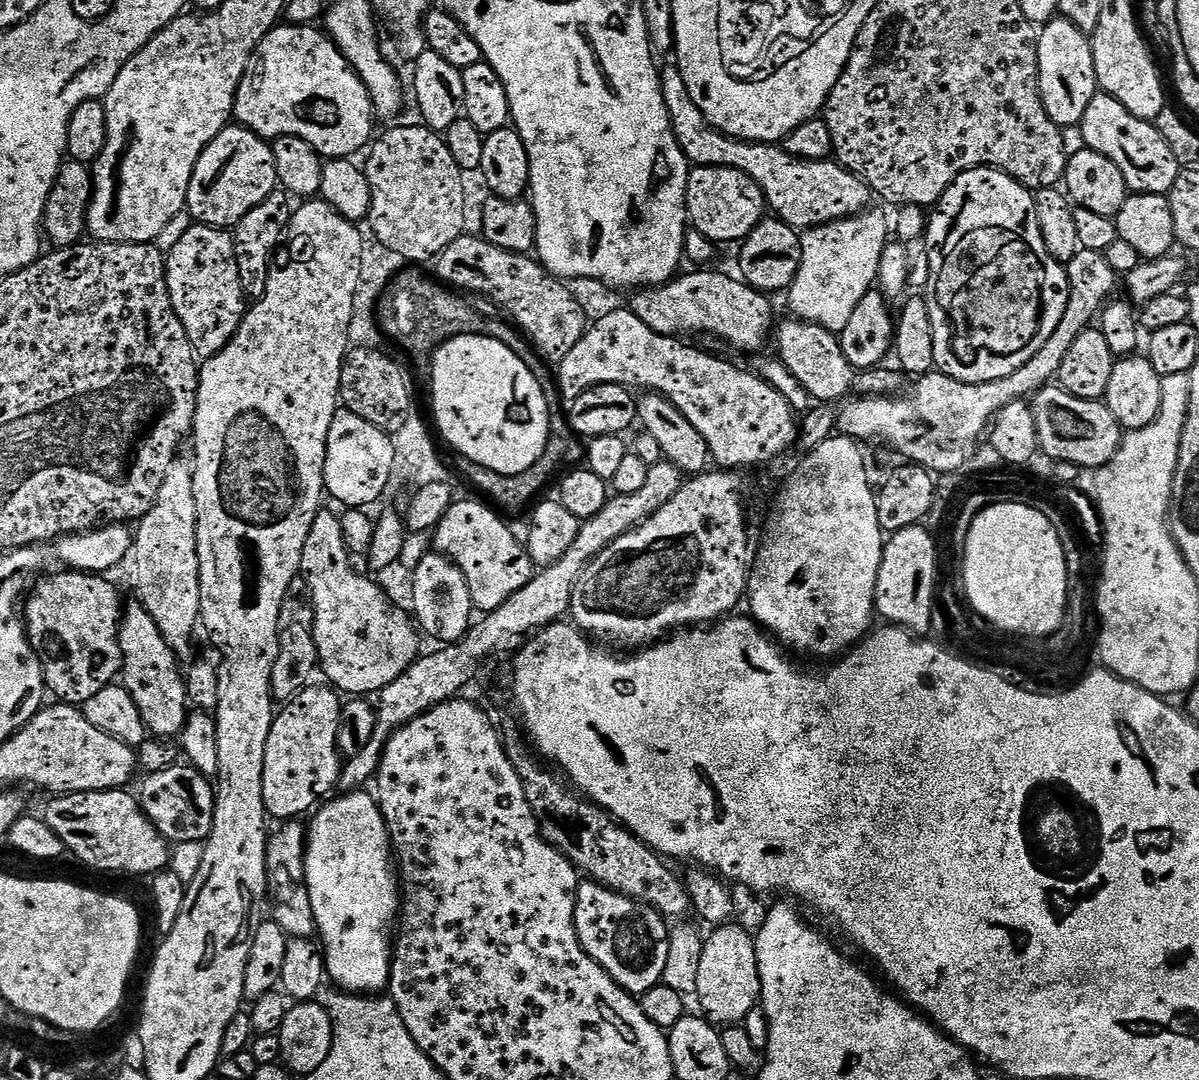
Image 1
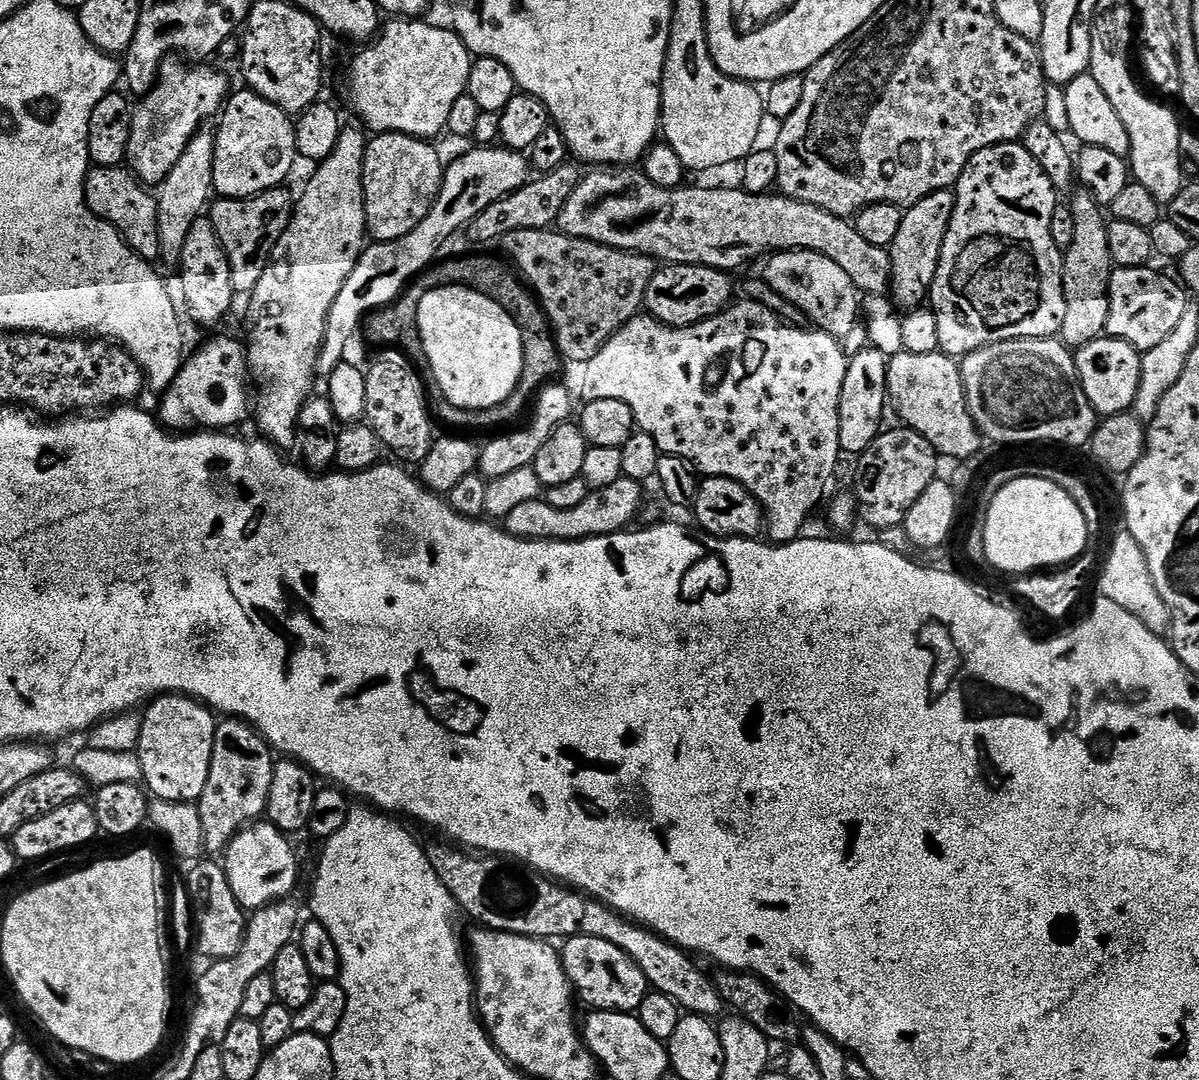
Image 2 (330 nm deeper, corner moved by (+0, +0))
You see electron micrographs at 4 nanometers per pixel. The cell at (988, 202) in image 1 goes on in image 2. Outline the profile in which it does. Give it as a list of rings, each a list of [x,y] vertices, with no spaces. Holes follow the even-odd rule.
[[[1023,143],[996,144],[970,158],[954,191],[954,214],[945,234],[930,293],[930,308],[938,322],[939,351],[953,358],[963,358],[988,344],[1055,337],[1067,308],[1063,292],[1064,257],[1061,249],[1056,249],[1056,240],[1052,237],[1058,193],[1042,166],[1027,152]]]

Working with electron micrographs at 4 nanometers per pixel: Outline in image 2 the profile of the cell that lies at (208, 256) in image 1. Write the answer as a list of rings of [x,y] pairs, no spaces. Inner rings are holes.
[[[200,217],[186,236],[181,252],[182,292],[186,300],[188,314],[200,326],[216,325],[230,310],[236,293],[230,282],[229,260],[217,238],[211,219]]]

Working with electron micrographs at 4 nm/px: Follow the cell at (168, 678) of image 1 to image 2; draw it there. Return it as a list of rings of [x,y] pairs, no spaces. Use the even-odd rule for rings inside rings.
[[[165,694],[143,709],[138,755],[143,783],[153,797],[182,804],[200,799],[210,775],[217,723],[212,709],[191,696]]]

